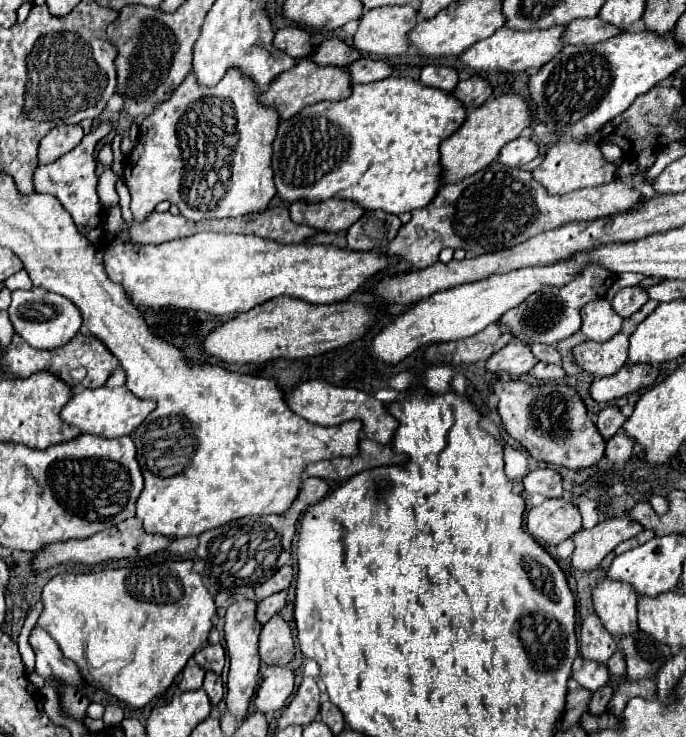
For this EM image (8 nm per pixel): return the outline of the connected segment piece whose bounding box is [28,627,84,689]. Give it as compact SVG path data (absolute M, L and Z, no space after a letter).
M34 627L30 631L28 641L36 653L38 675L42 675L44 679L56 677L58 681L68 681L68 685L76 685L76 689L80 689L84 685L84 679L80 677L78 667L62 655L62 651L58 649L56 641L50 637L48 631Z

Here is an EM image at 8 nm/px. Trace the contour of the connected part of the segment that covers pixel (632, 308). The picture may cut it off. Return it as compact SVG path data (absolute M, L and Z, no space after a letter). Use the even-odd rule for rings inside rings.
M624 287L618 291L618 295L614 297L612 301L612 307L614 311L628 319L632 313L636 313L636 309L640 309L644 303L648 301L648 293L640 287Z

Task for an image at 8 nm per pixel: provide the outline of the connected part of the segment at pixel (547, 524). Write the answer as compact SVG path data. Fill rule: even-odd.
M558 497L544 499L542 505L532 507L526 519L528 533L542 545L558 545L582 529L582 517L574 503Z

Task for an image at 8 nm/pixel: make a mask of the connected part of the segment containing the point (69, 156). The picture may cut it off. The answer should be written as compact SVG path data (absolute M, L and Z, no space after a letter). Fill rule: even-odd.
M110 121L100 123L94 131L84 135L80 145L76 145L64 157L54 161L52 165L38 165L36 171L34 171L34 189L38 193L50 193L58 201L62 201L62 205L72 213L72 219L74 219L74 223L76 223L76 227L78 227L78 231L82 235L86 235L86 231L84 231L86 225L90 225L92 221L100 221L102 223L102 217L104 217L104 211L102 211L102 205L100 205L100 197L96 193L98 175L96 175L94 149L96 149L98 141L102 141L110 131L112 131L112 123Z

